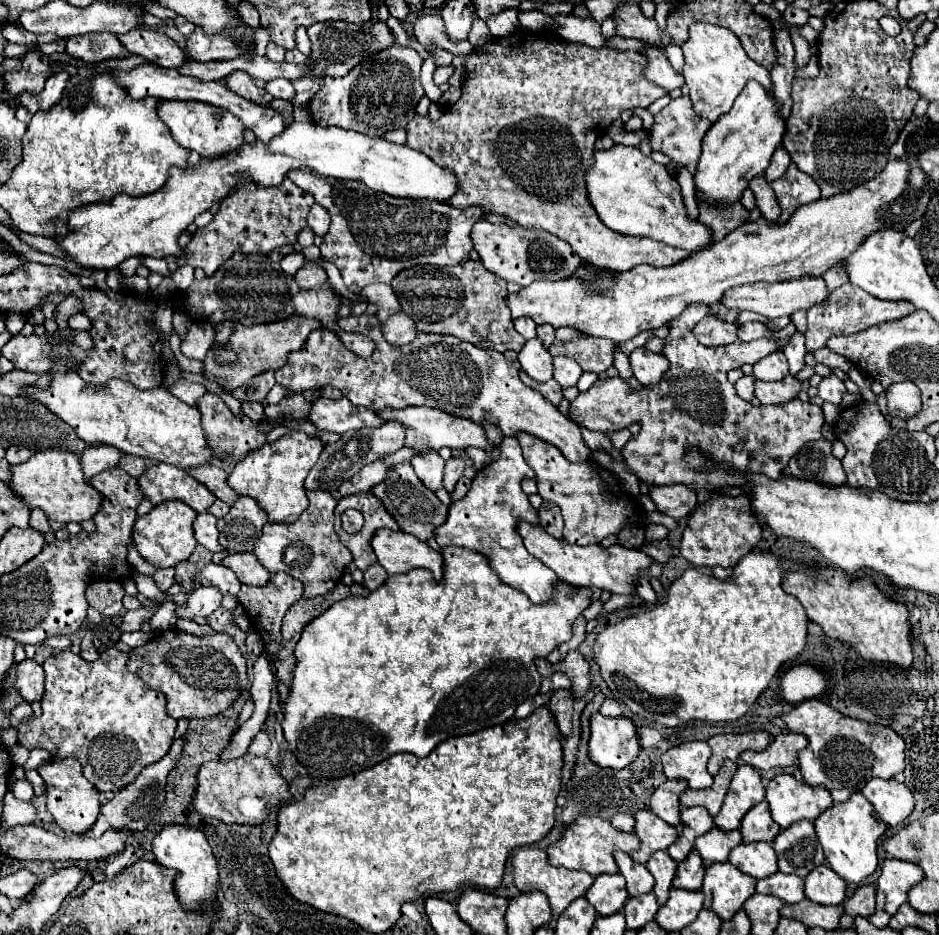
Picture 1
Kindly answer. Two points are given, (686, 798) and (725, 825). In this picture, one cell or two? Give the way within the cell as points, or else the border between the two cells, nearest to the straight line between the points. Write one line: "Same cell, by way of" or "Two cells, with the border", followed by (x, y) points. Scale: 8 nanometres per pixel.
Two cells, with the border (714, 818), (722, 808), (726, 793), (728, 793), (730, 783), (740, 763)

